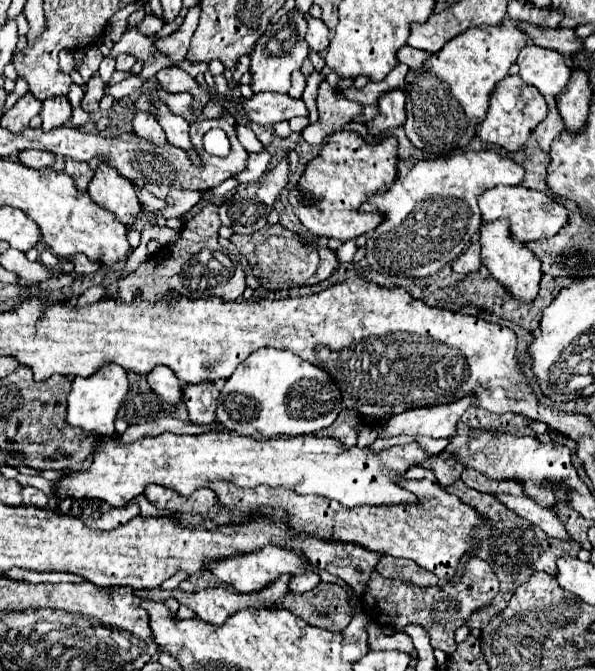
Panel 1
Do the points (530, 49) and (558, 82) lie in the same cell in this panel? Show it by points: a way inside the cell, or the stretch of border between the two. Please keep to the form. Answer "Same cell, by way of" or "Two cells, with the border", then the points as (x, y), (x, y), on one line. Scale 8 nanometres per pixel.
Same cell, by way of (541, 68)

